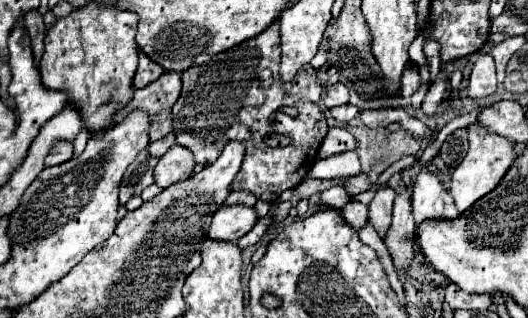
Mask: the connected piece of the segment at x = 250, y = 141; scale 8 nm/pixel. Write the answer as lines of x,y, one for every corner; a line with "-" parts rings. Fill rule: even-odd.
279,22
209,62
185,70
183,90
171,116
175,142
187,146
201,166
215,162
227,142
239,140
245,146
245,158
231,190
247,190
259,200
277,202
281,192
307,178
329,126
319,106
321,84
315,70
301,68
291,82
281,82
275,68
277,56
261,56
261,52
279,52
-
289,110
297,110
297,116
285,114
-
271,132
291,138
291,144
285,148
267,146
261,138

